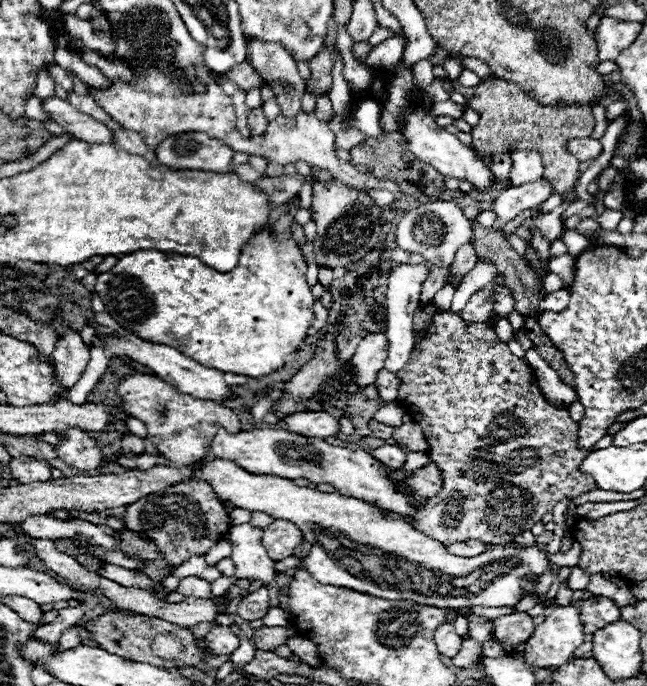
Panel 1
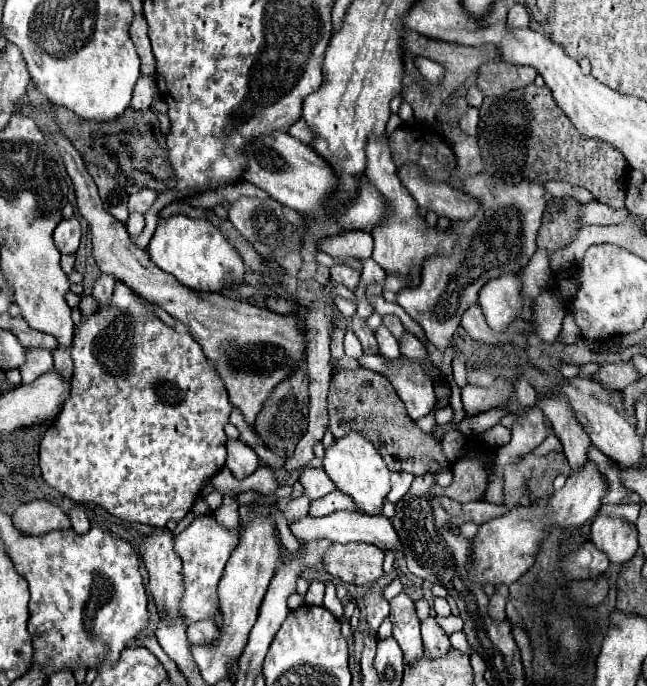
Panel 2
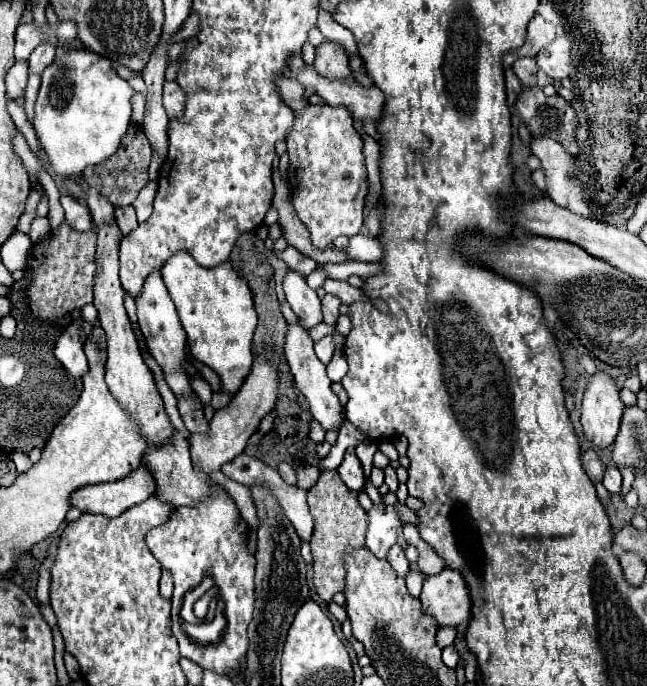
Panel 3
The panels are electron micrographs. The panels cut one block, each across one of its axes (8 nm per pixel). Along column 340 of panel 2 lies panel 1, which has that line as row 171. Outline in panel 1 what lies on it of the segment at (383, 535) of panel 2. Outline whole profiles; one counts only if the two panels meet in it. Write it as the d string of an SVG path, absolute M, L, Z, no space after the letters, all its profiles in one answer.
M514 152L512 154L512 172L510 172L510 182L514 186L522 186L528 182L536 182L542 178L544 166L542 158L538 152Z

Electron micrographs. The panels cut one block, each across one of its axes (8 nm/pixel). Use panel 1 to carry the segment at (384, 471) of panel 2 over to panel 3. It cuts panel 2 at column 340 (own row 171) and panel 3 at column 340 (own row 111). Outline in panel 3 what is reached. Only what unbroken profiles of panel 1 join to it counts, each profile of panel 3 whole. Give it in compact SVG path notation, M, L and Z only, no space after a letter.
M288 322L288 332L286 332L286 344L284 344L284 354L286 360L290 364L290 372L294 374L294 382L298 386L298 390L306 396L308 404L310 404L310 412L312 418L318 420L322 424L324 430L332 430L338 428L344 422L344 408L340 404L340 400L336 398L336 394L330 388L330 378L326 376L326 366L318 360L318 356L314 354L314 342L308 336L308 330L302 328L296 322Z

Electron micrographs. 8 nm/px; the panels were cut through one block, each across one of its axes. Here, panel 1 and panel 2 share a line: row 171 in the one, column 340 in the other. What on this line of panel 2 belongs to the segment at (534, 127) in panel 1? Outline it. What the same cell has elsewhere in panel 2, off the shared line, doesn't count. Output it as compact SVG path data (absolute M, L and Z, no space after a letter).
M366 542L332 544L332 548L322 558L328 574L340 578L346 584L368 586L376 582L382 572L384 552L378 546Z

